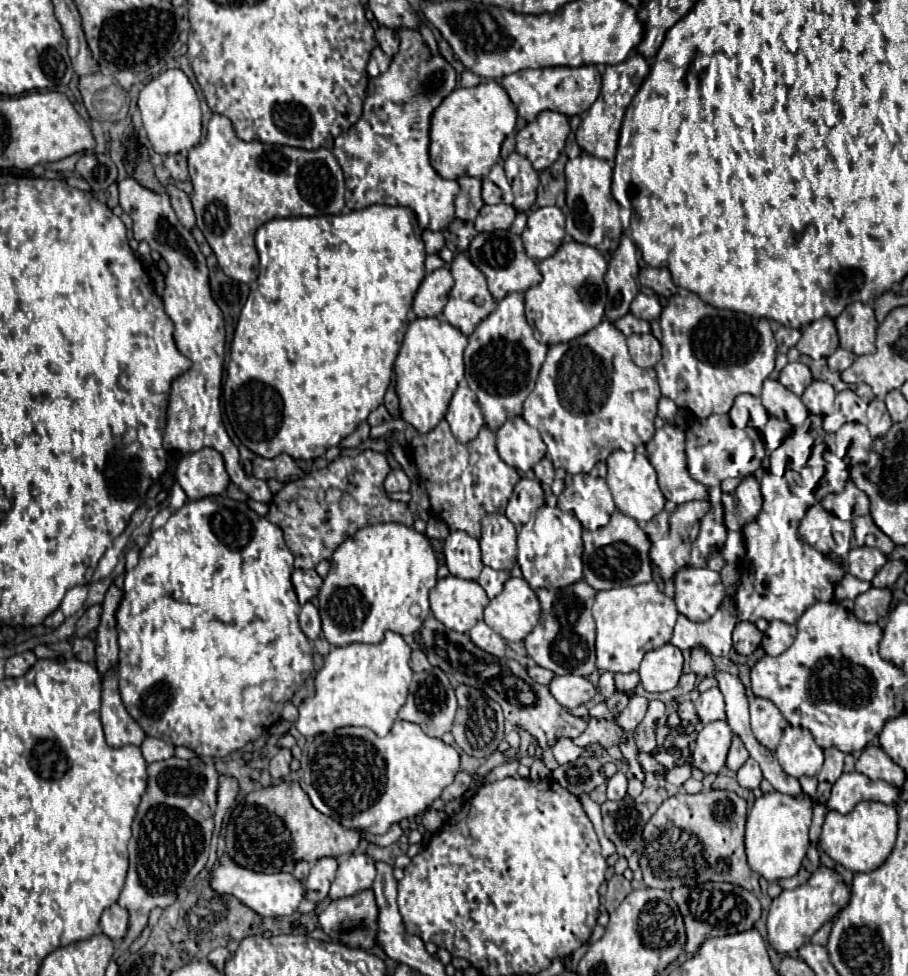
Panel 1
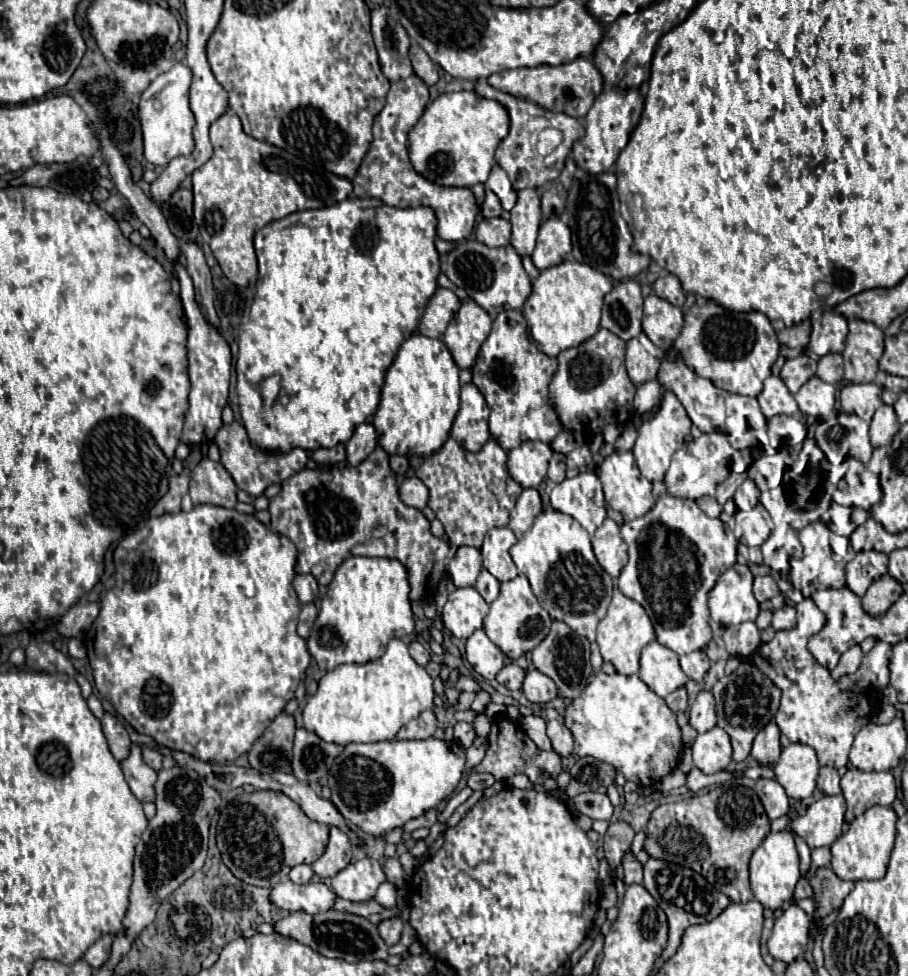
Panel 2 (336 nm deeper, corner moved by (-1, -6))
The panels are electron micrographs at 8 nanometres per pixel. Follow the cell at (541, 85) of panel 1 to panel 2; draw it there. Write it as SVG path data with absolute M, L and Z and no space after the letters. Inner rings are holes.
M576 59L572 63L566 65L540 65L534 69L512 69L512 71L500 71L488 77L488 83L504 93L516 95L516 97L524 97L530 99L550 111L558 111L558 113L566 113L570 117L584 117L586 111L592 107L594 99L600 95L604 79L600 75L600 71L596 69L596 65L592 63L592 59Z

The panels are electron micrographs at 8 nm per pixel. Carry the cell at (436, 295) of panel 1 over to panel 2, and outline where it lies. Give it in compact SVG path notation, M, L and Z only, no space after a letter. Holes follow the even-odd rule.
M438 287L436 293L430 297L426 311L420 319L420 333L426 337L436 337L440 339L444 329L448 327L450 319L456 315L460 307L460 299L452 289L442 289Z

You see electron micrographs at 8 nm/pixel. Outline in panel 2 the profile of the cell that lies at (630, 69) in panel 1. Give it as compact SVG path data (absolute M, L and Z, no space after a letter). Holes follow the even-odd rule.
M612 87L608 91L602 91L602 95L598 95L598 99L590 107L588 115L584 117L586 135L582 139L578 139L572 147L572 157L574 157L576 165L590 173L610 171L612 165L616 163L620 151L626 147L632 129L638 125L642 107L644 107L644 97L640 95L638 89Z

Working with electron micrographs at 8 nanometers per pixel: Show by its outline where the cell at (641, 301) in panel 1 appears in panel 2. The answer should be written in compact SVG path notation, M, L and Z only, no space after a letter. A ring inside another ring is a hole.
M654 293L644 299L644 321L642 321L642 329L644 329L644 333L648 335L648 339L652 343L658 343L660 349L670 349L672 347L674 339L680 335L682 323L684 323L684 319L682 319L682 309L680 307L676 307L676 305L668 303L668 301L660 299L660 297L656 297Z

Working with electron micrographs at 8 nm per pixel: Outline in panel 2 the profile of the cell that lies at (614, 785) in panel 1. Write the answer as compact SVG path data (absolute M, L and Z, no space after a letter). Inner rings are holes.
M588 791L588 793L580 793L572 799L572 803L576 805L576 809L584 815L588 815L590 819L606 819L610 821L614 807L608 799L606 793L598 793L598 791Z

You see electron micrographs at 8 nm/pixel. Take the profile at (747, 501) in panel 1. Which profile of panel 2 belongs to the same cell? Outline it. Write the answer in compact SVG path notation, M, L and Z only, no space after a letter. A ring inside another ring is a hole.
M760 503L750 511L736 511L734 519L736 519L734 527L736 539L748 547L762 545L773 530L773 522Z

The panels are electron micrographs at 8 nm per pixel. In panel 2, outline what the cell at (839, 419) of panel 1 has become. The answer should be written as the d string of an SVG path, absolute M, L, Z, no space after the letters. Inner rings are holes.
M850 383L840 391L840 405L844 413L854 413L870 421L874 411L882 405L880 387L874 383Z

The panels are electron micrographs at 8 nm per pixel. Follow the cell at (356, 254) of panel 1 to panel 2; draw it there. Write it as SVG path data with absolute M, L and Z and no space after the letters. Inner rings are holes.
M346 199L332 207L324 209L308 209L292 213L280 221L268 223L254 237L254 247L258 255L258 280L256 294L247 315L242 316L240 337L238 337L238 361L236 361L236 393L242 415L242 425L248 431L250 443L270 451L270 453L288 453L296 447L304 451L314 451L318 447L334 447L338 443L346 443L354 433L356 425L364 423L380 403L380 391L384 385L384 375L392 365L400 345L416 331L422 311L436 291L436 277L440 273L440 257L434 247L436 239L436 215L430 207L416 209L398 209L386 205L386 213L378 213L376 207L384 207L380 201L372 199Z

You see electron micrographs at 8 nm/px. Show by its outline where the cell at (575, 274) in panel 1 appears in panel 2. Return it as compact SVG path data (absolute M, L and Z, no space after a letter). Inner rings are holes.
M564 261L556 267L540 271L532 283L532 293L524 303L524 317L538 349L550 357L560 351L578 347L600 329L600 309L604 295L612 289L610 277L592 269L586 263Z

